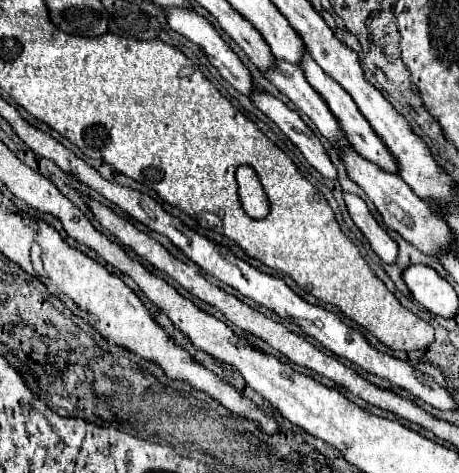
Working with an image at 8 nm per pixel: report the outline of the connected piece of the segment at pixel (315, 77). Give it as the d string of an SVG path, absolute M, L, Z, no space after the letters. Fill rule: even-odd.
M306 53L306 55L302 57L302 65L300 65L302 71L304 71L304 77L306 77L306 81L314 87L314 91L326 101L326 105L330 107L332 115L336 117L336 121L338 121L344 137L348 137L350 145L352 145L358 153L362 153L362 157L368 157L370 161L374 161L378 167L382 167L382 169L386 169L386 171L390 171L390 173L398 173L398 167L396 167L394 157L390 157L390 151L386 151L386 145L382 145L382 141L378 139L378 135L374 133L374 129L370 127L370 123L360 115L354 99L352 99L332 77L328 77L328 75L322 71L322 67L320 67L312 57L308 57L308 55L310 55L310 53Z

